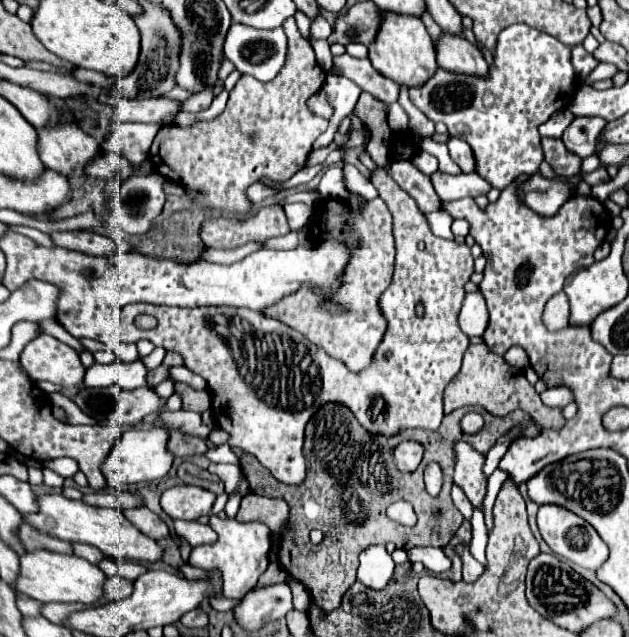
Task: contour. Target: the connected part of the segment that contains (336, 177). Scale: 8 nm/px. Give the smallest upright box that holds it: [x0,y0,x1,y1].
[319,168,363,208]

